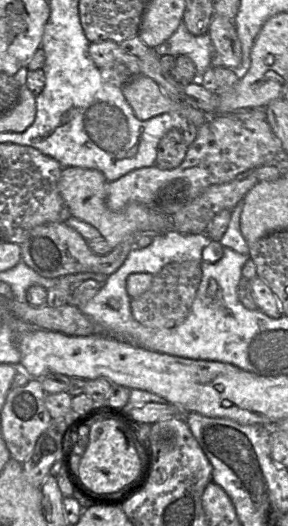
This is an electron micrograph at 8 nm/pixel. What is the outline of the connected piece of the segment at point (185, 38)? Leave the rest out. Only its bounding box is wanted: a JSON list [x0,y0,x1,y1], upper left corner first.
[154,21,214,77]

